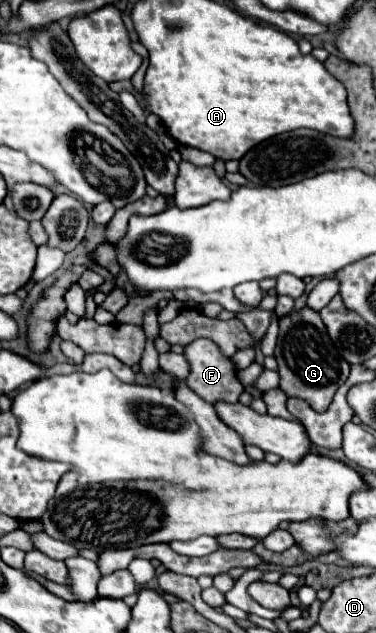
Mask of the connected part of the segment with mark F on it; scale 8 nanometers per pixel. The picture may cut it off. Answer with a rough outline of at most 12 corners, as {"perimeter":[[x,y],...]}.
{"perimeter":[[211,339],[183,351],[187,385],[205,401],[239,401],[243,383]]}

